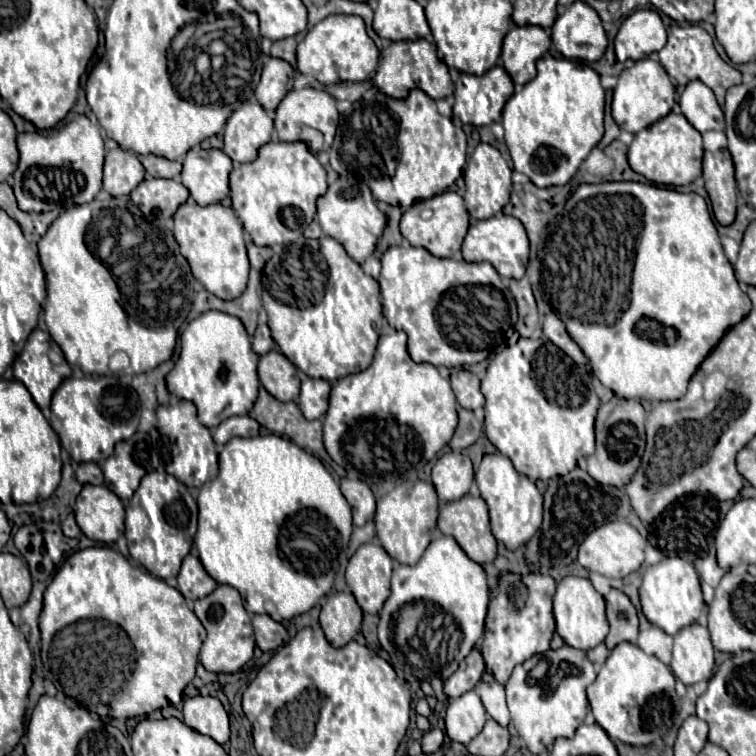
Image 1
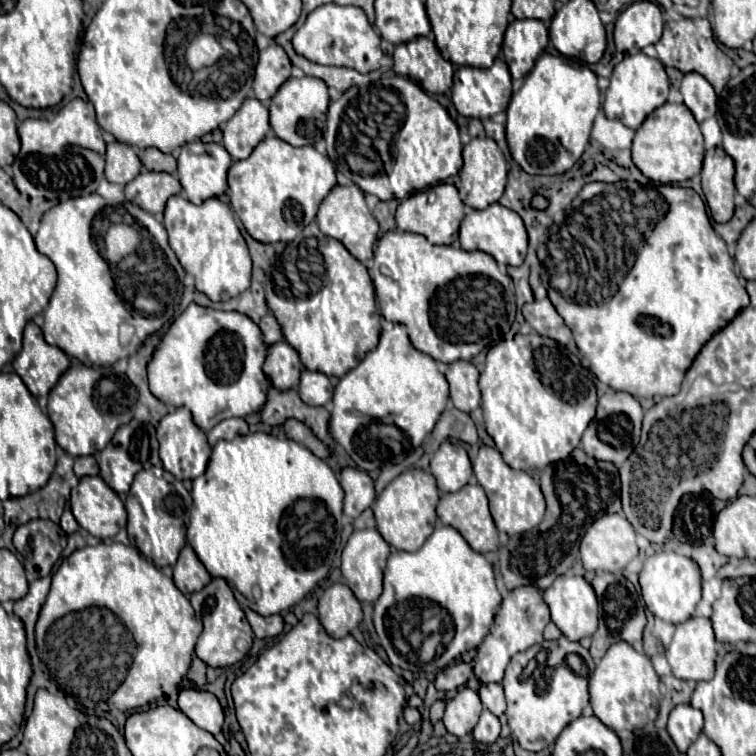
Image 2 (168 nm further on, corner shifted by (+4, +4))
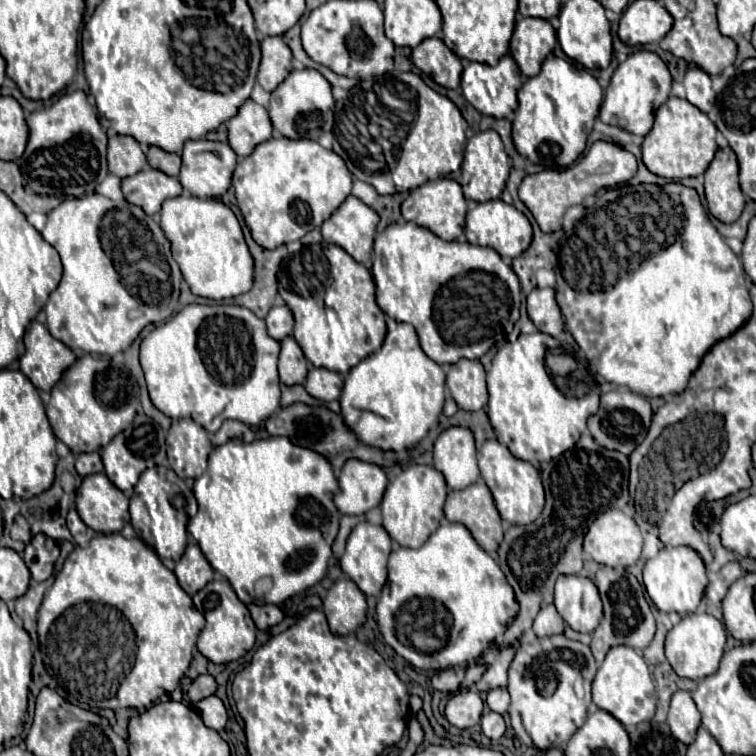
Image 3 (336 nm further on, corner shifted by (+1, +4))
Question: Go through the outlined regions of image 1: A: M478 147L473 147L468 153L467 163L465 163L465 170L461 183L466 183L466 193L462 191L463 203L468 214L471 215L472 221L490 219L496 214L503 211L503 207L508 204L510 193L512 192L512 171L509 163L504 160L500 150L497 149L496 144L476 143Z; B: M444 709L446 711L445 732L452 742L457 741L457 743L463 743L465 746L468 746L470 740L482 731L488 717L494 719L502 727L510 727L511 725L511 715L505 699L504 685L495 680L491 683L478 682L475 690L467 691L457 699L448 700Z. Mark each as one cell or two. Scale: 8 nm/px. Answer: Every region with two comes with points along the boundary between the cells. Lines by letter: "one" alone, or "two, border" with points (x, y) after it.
A: one
B: two, border (475, 690), (481, 703), (488, 716)

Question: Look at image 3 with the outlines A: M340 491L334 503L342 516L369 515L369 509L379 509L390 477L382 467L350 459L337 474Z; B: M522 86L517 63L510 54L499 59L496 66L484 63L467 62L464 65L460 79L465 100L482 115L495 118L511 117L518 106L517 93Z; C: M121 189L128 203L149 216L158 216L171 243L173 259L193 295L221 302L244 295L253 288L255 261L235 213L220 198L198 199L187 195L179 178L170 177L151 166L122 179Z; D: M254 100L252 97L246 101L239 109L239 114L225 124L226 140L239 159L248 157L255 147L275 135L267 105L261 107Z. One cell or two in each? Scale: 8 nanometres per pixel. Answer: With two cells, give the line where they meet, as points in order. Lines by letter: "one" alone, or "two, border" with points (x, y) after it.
A: one
B: one
C: two, border (184, 193), (168, 197), (161, 204), (158, 216)
D: one

